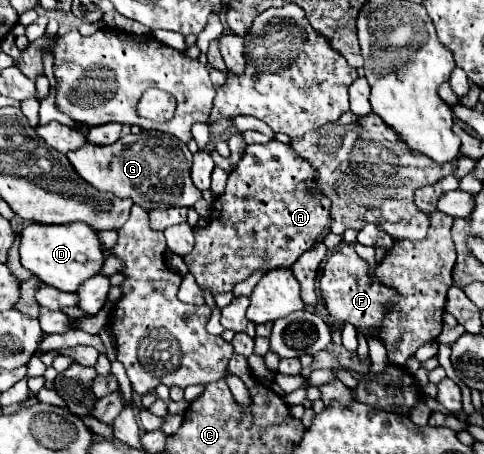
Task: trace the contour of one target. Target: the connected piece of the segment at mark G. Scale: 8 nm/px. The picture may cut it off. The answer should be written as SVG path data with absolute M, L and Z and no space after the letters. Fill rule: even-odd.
M164 132L126 134L110 146L92 146L70 152L70 164L100 192L112 192L118 198L132 198L144 210L168 210L174 206L192 206L202 198L190 180L192 154L186 144Z

